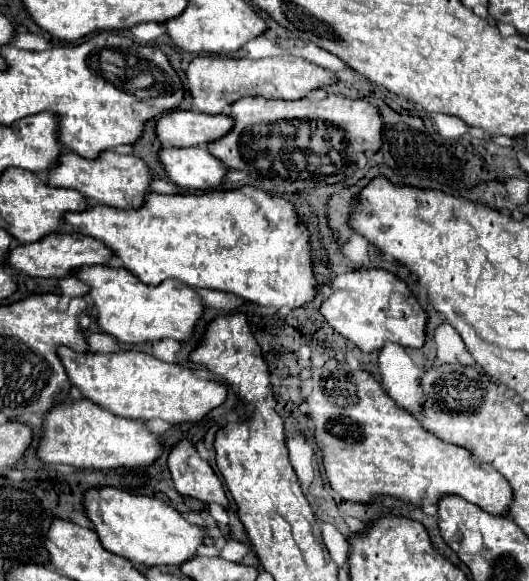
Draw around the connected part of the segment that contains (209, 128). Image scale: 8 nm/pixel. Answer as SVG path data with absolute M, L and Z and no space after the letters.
M171 111L157 121L157 139L163 147L197 147L221 139L233 129L229 115L205 115L197 111Z

